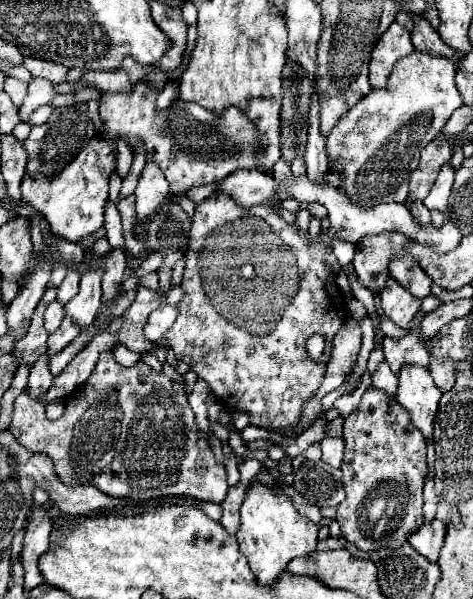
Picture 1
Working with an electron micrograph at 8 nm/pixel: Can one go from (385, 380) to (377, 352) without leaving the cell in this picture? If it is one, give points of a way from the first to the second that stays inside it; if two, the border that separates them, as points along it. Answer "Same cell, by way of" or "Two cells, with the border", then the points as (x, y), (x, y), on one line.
Two cells, with the border (372, 376), (372, 374), (374, 374), (374, 370), (376, 370), (376, 368), (378, 368), (378, 366), (385, 361)

